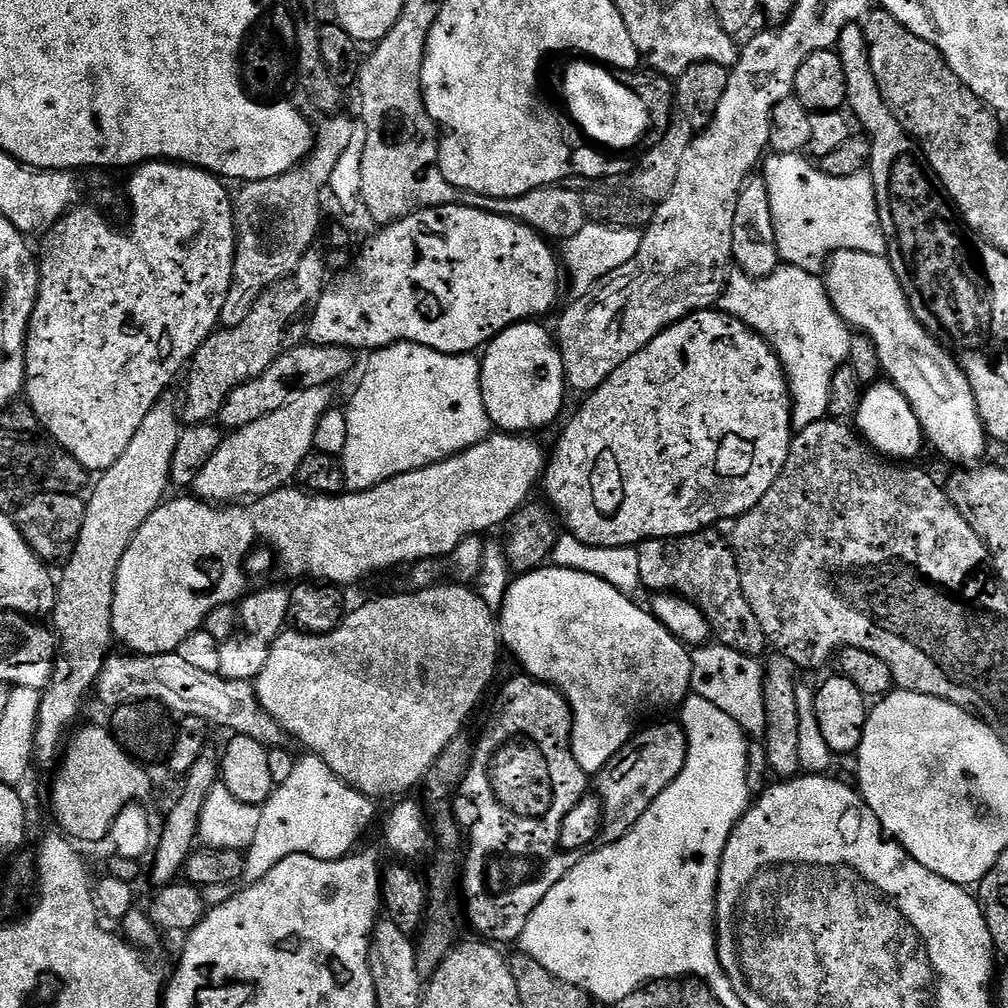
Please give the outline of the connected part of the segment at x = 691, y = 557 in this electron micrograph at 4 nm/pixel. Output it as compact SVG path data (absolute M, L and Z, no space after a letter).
M705 530L685 536L643 540L636 553L640 583L645 589L649 588L649 593L671 592L684 597L702 610L712 627L712 636L721 645L746 656L760 658L765 655L768 639L754 610L750 610L750 602L746 602L738 562L731 543L725 537L723 540L716 530Z

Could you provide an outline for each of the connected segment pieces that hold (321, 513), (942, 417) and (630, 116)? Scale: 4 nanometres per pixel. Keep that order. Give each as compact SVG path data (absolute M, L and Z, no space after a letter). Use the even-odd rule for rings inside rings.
M489 434L484 437L484 439L478 441L474 446L470 446L464 452L460 452L457 456L447 456L445 460L439 460L437 464L431 464L430 466L426 466L425 468L419 468L418 470L410 470L406 474L402 474L401 476L395 476L394 478L390 478L386 482L382 482L381 484L376 484L373 488L367 488L365 492L358 492L355 490L345 490L340 493L339 496L317 496L314 492L306 492L303 488L299 486L285 486L283 488L279 488L278 490L274 490L270 494L266 494L265 496L253 499L251 502L236 502L231 506L217 506L211 502L205 502L199 498L191 498L192 500L172 500L169 499L167 502L160 505L160 507L154 510L154 514L150 514L150 518L146 518L146 522L142 522L142 526L138 530L138 534L134 534L134 538L130 542L130 546L126 550L126 554L122 554L122 562L118 566L118 574L116 575L116 585L114 586L114 610L112 611L112 634L113 637L117 641L120 640L125 644L127 651L132 654L137 654L139 656L153 656L154 654L166 654L167 652L175 652L182 646L182 642L186 642L186 638L190 638L190 634L194 634L195 632L201 631L204 627L204 619L210 614L210 610L214 610L218 606L222 606L223 604L231 604L235 605L237 601L241 599L249 591L250 585L248 585L248 580L250 581L249 573L246 571L246 561L249 556L252 555L254 549L257 546L264 545L267 546L274 553L275 559L278 561L279 567L280 564L285 568L286 571L289 572L292 576L300 576L296 578L307 578L312 582L327 582L330 584L335 584L337 586L345 586L344 584L356 584L359 582L363 576L368 576L371 572L380 572L383 568L392 568L395 564L412 564L415 560L432 560L435 556L448 556L451 557L453 553L455 553L458 545L463 544L465 540L469 538L479 537L481 534L479 532L488 532L491 528L499 529L501 526L507 525L508 519L513 516L516 511L518 511L523 504L529 503L530 497L528 496L532 492L532 487L539 485L541 483L544 469L546 467L546 452L543 452L542 449L539 448L538 445L535 444L535 439L529 438L524 434Z
M858 250L833 252L822 279L830 302L848 327L876 343L883 375L904 392L916 411L927 443L933 444L956 466L979 465L990 445L990 437L976 411L969 377L967 380L963 370L950 357L944 356L941 345L916 321L887 255L875 256ZM912 355L924 363L925 372L920 377L904 376L904 359Z
M582 58L573 60L576 61L567 66L562 82L562 94L573 120L590 139L594 140L592 142L595 145L605 149L610 148L609 151L630 150L638 145L644 134L649 133L651 129L648 110L641 98L619 82L617 75L607 67Z

